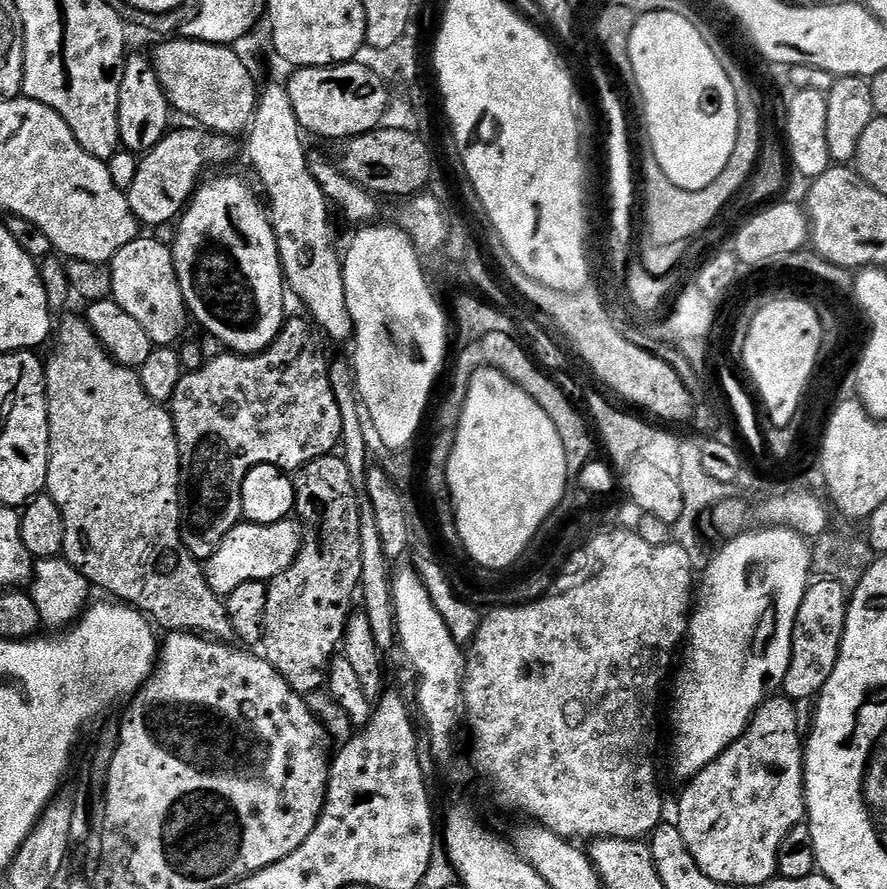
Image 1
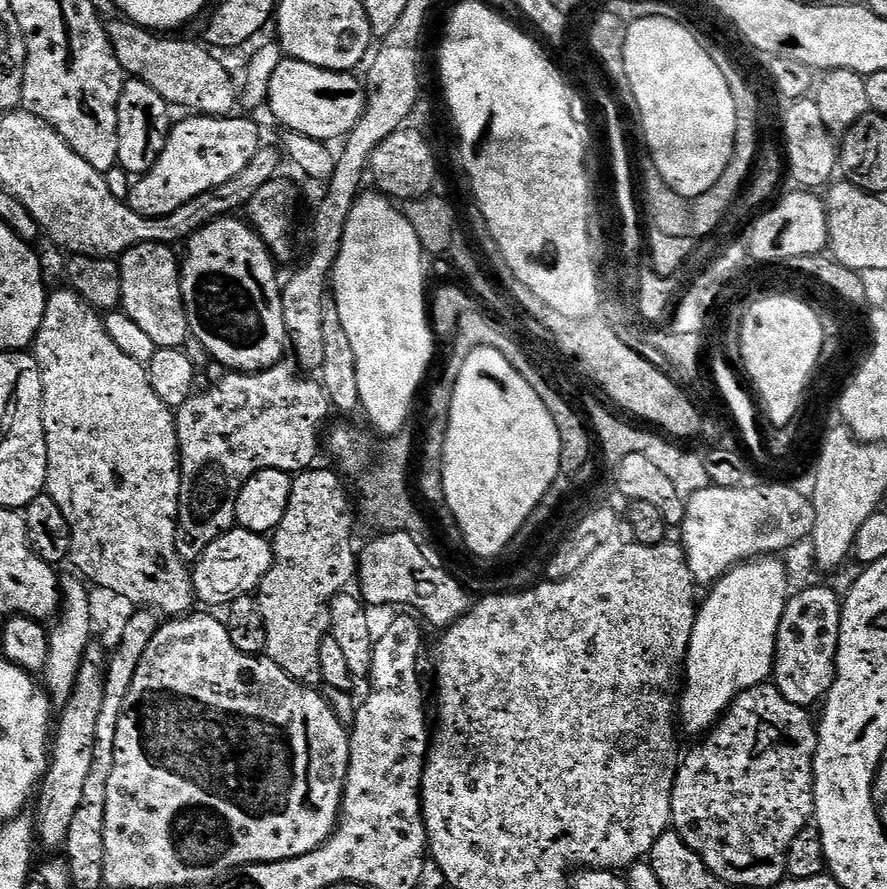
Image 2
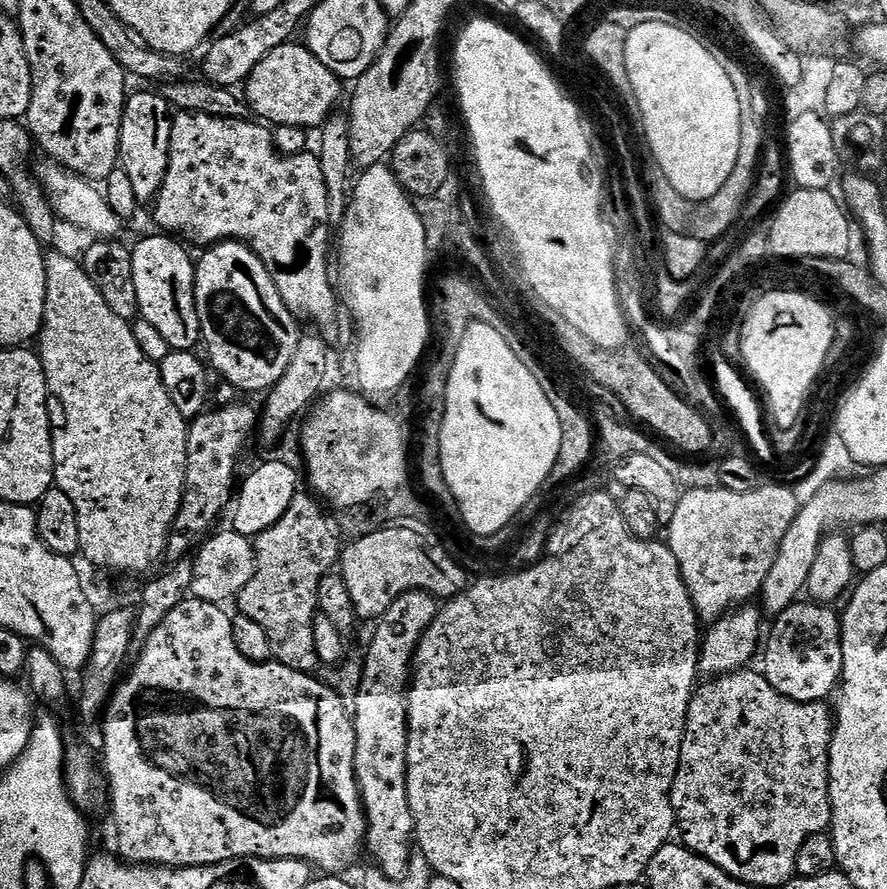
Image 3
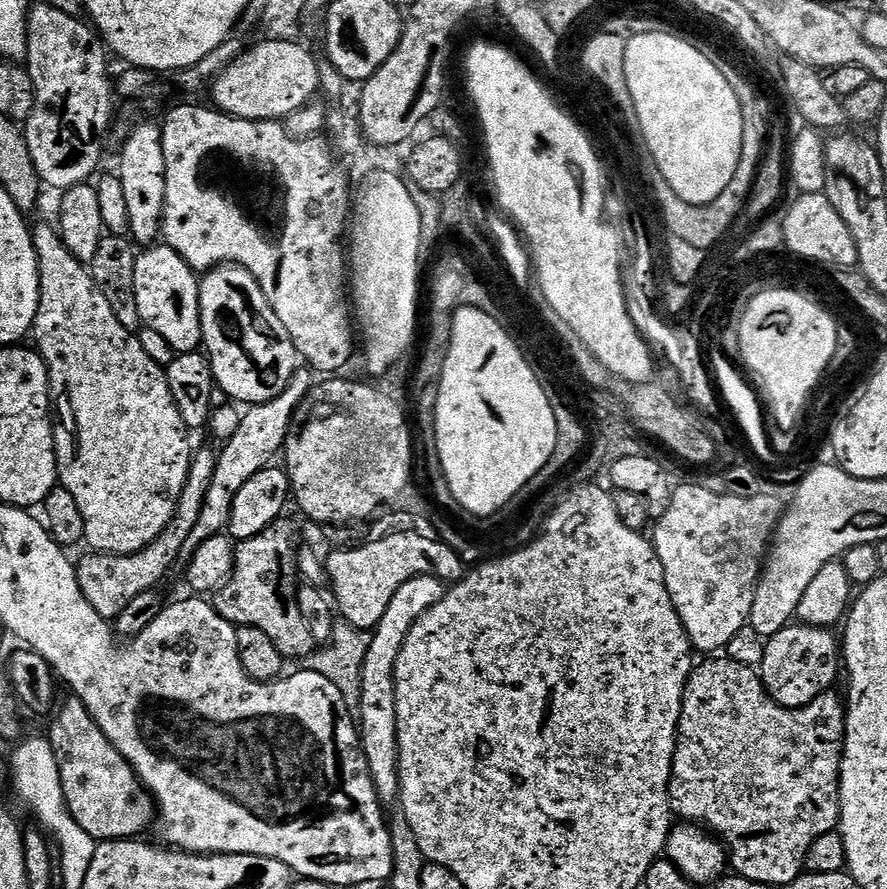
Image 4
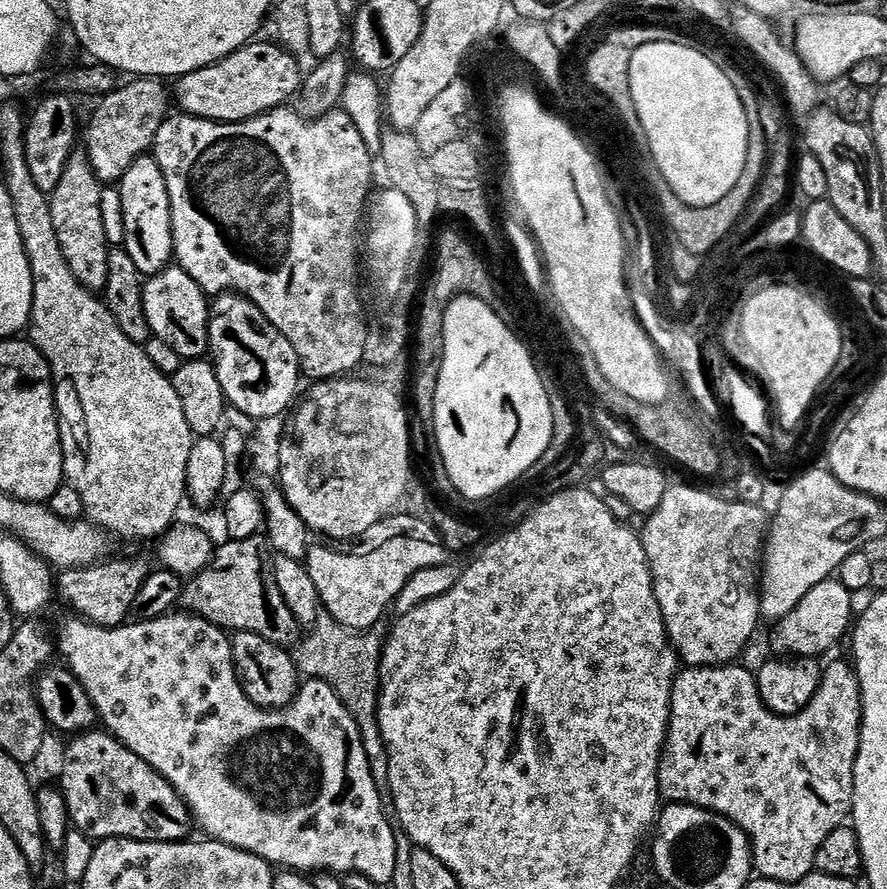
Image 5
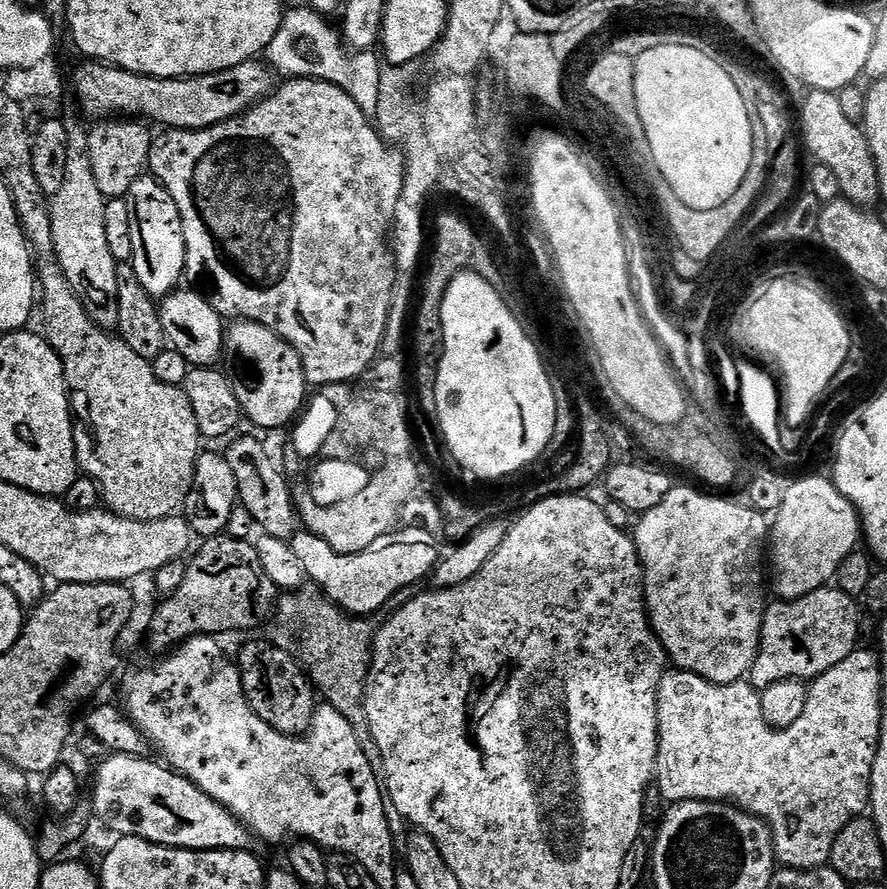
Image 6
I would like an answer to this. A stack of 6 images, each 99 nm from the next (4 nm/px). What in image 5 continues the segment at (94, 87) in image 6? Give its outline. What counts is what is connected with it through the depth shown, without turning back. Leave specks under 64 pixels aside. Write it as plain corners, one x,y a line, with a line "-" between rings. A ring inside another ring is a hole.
253,42
234,50
234,54
222,58
216,64
179,77
175,81
174,104
185,116
197,116
203,120
212,120
215,124
237,124
261,116
263,112
273,112
276,108
285,107
301,90
300,66
301,61
279,44

